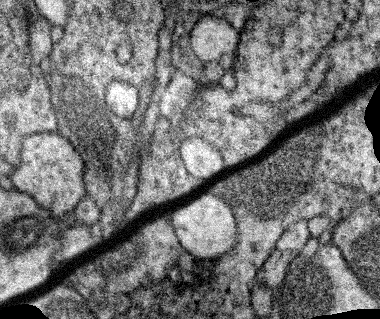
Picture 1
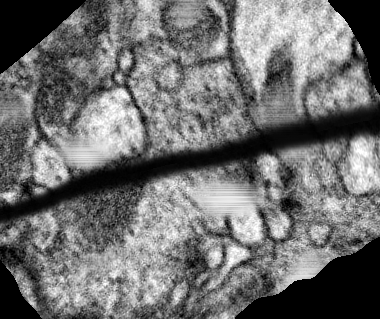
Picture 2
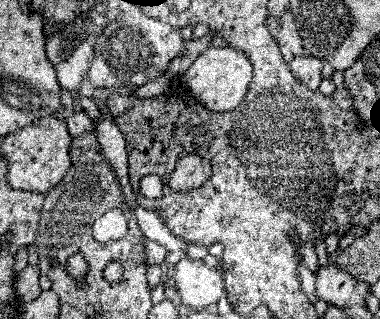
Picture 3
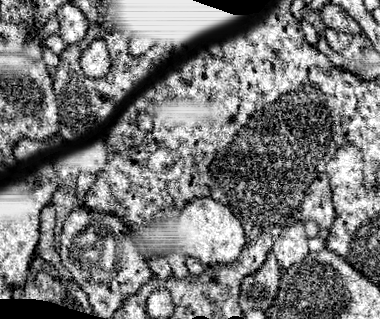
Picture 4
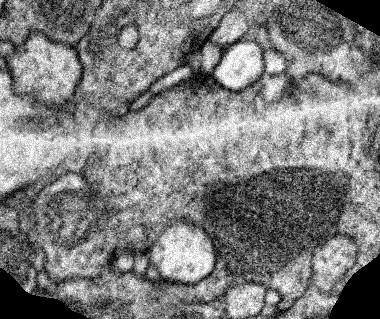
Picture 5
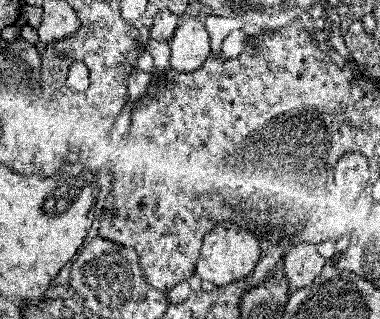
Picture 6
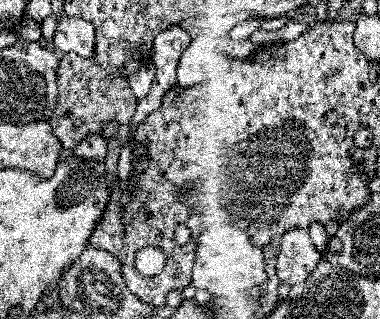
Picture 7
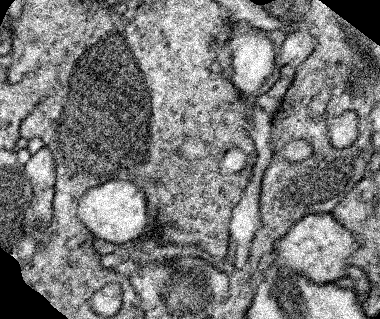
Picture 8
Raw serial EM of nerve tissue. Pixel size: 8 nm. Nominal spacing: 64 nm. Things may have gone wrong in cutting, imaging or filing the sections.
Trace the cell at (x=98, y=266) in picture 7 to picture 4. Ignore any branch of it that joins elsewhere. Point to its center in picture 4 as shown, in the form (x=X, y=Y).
(x=106, y=263)

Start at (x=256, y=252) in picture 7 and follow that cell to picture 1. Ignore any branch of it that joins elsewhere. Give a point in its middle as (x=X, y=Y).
(x=205, y=227)

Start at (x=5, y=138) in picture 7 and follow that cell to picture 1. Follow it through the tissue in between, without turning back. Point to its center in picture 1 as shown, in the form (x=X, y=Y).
(x=52, y=172)

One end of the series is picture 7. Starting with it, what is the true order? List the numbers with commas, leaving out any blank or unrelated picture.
7, 2, 6, 5, 4, 8, 3, 1

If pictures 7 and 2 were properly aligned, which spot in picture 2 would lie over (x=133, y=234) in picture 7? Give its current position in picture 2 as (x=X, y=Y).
(x=199, y=90)

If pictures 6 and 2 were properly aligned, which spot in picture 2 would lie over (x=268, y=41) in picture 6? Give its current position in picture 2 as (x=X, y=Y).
(x=189, y=276)

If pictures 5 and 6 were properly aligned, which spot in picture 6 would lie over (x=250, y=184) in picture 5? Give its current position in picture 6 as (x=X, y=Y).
(x=239, y=156)

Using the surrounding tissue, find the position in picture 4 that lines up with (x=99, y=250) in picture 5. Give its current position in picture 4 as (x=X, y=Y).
(x=135, y=272)

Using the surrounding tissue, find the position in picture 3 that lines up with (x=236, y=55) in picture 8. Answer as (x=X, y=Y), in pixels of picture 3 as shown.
(x=209, y=272)

